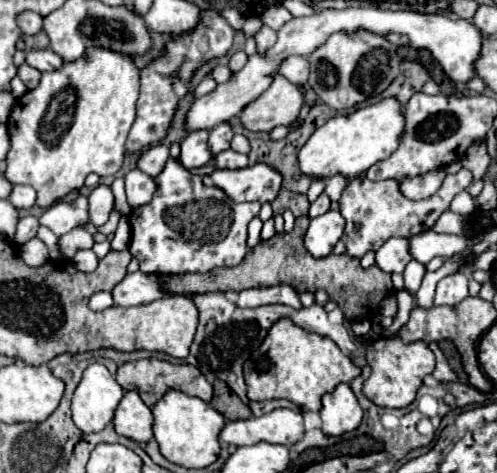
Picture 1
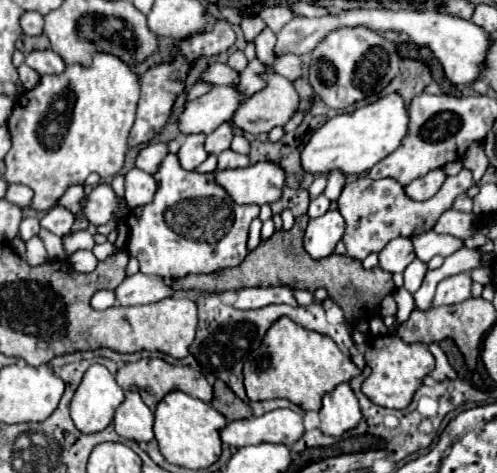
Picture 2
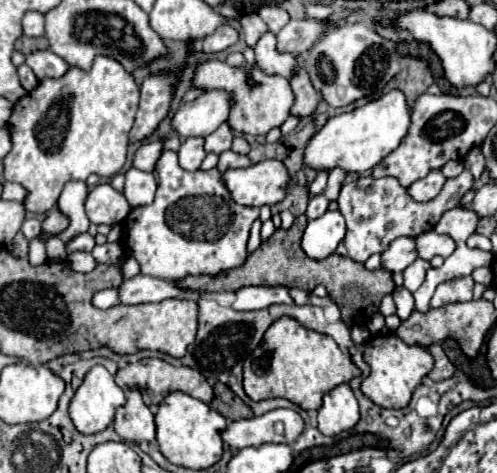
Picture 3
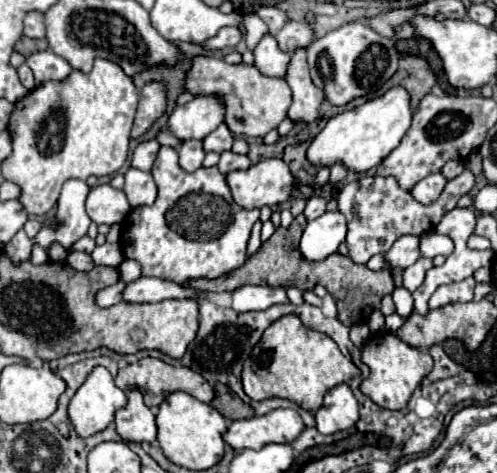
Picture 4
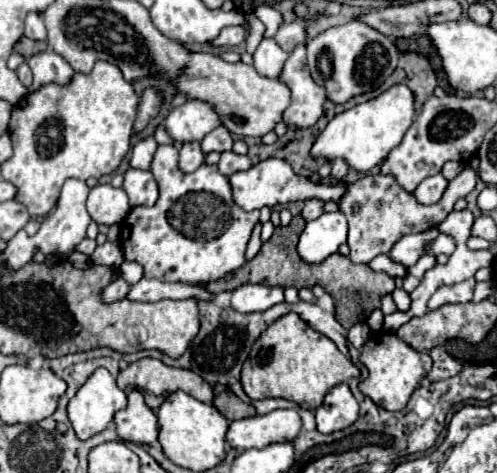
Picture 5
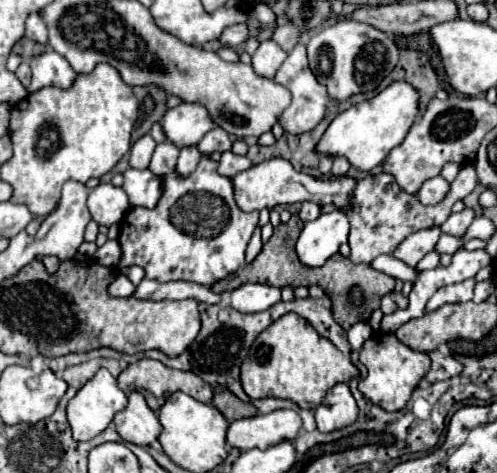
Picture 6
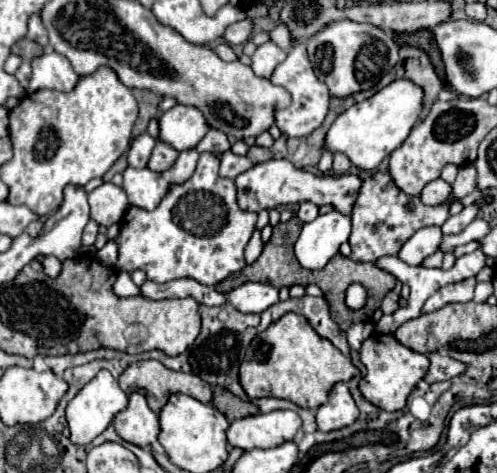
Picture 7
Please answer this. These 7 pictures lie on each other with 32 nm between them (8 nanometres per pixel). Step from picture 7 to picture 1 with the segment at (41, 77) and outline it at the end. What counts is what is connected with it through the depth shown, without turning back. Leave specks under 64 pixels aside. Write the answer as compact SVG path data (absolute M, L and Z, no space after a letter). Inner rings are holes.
M46 48L46 50L26 52L26 64L40 70L40 72L52 72L52 70L60 70L64 62L58 54L54 54L50 48Z

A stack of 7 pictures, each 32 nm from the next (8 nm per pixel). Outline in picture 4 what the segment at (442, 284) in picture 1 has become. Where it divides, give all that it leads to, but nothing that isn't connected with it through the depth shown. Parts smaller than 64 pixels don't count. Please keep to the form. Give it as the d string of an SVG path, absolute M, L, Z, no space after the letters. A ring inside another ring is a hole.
M474 278L440 286L440 288L432 294L428 306L430 306L430 310L434 310L434 308L440 308L440 306L444 306L444 304L452 304L452 302L470 302L470 300L472 300L472 290L474 290L474 286L476 286L476 280L474 280Z

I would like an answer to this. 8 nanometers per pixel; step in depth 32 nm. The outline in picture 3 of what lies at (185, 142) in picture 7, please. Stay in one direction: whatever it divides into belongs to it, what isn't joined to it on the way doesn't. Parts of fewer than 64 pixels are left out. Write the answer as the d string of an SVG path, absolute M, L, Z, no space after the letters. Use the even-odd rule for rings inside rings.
M204 92L192 102L182 104L174 118L172 128L178 136L208 136L228 118L230 96L226 92Z

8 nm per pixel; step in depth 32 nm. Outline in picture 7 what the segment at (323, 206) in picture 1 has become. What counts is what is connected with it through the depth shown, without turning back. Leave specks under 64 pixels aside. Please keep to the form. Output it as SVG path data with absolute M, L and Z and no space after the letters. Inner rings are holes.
M302 202L296 216L300 218L300 222L312 222L318 216L318 206L312 202Z

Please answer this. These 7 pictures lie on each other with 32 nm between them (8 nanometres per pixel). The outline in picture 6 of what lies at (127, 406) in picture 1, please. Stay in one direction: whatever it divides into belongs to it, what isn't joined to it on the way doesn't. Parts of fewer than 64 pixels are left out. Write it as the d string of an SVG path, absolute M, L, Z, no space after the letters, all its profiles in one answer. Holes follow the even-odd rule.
M140 392L128 396L128 406L114 416L114 424L120 438L136 446L150 446L160 434L158 416L148 408Z

